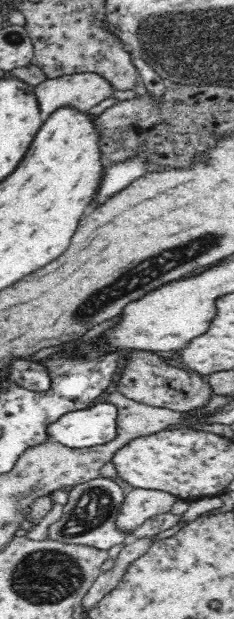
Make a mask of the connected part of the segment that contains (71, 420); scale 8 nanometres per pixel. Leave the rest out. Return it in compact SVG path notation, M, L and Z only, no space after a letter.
M97 403L84 410L64 414L48 426L50 441L68 448L92 448L116 439L118 407Z

